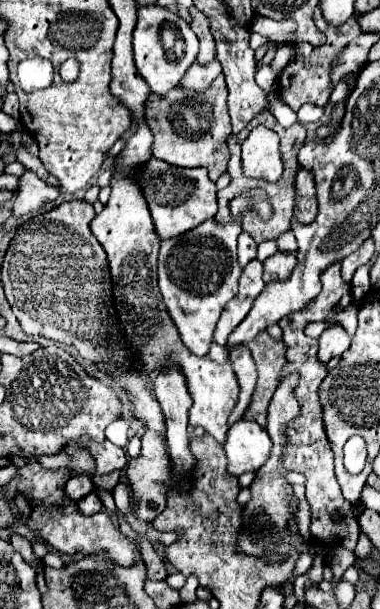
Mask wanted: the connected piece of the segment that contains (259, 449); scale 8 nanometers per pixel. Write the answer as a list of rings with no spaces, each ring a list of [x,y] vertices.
[[[241,419],[233,423],[227,431],[225,441],[229,473],[239,477],[247,471],[259,471],[267,463],[271,447],[273,443],[267,431],[255,421]]]

